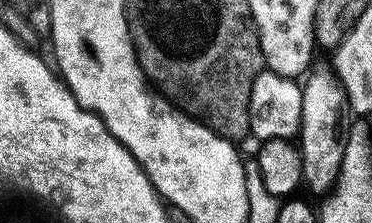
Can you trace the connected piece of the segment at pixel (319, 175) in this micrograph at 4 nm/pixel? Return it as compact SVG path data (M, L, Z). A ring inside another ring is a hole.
M333 70L309 72L302 87L302 126L300 146L302 149L302 178L305 186L314 191L329 192L338 176L338 166L344 157L344 130L342 110L348 107L346 88Z

